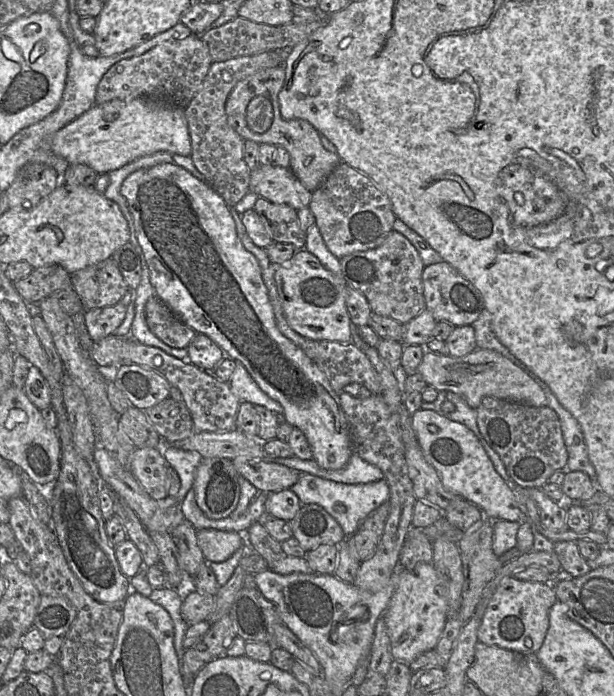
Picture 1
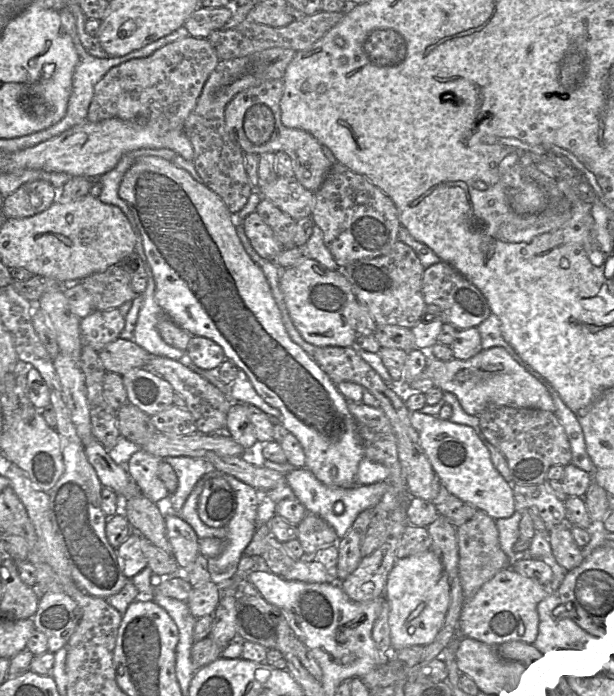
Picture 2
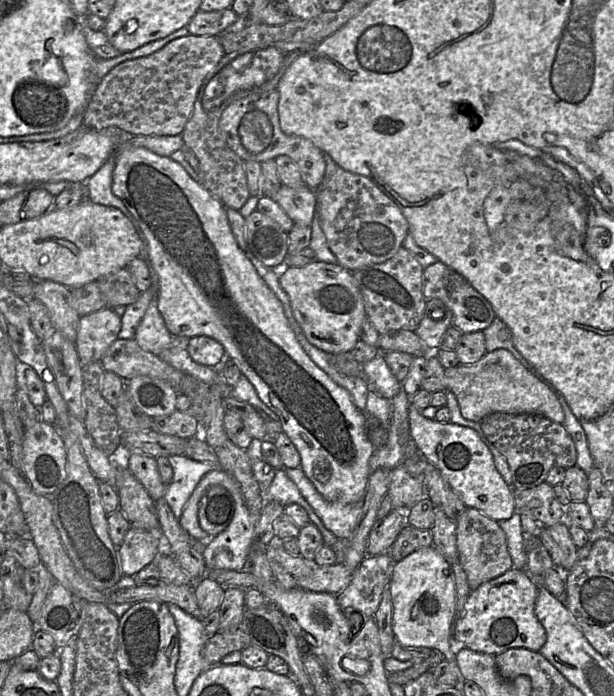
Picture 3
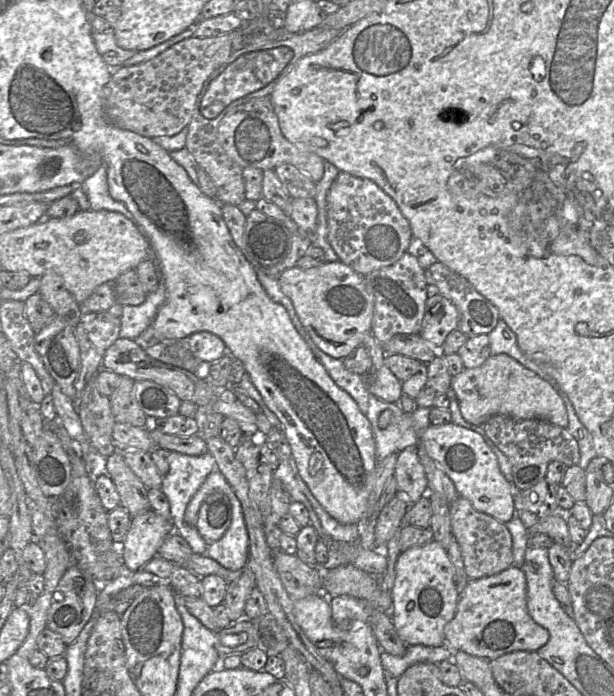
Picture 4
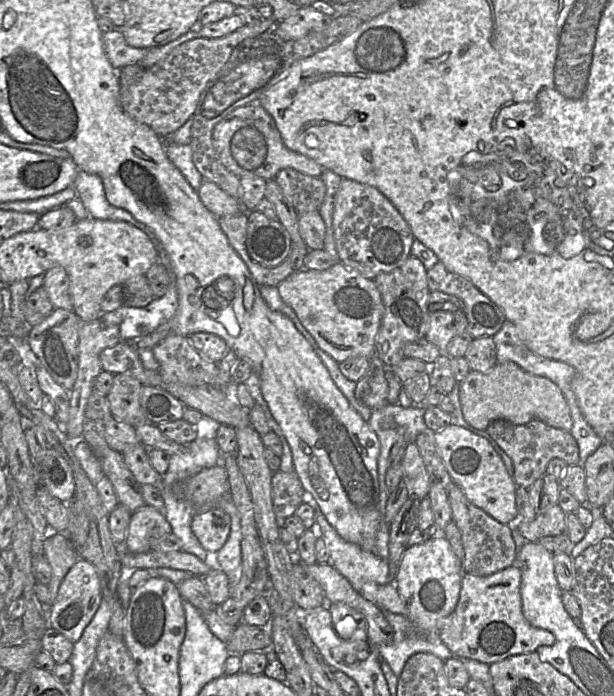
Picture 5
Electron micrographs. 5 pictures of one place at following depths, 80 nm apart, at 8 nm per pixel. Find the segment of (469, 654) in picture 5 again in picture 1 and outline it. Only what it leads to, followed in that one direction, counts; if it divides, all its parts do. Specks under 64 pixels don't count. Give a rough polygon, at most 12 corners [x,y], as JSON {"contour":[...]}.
{"contour":[[507,576],[478,641],[523,654],[542,646],[554,586]]}

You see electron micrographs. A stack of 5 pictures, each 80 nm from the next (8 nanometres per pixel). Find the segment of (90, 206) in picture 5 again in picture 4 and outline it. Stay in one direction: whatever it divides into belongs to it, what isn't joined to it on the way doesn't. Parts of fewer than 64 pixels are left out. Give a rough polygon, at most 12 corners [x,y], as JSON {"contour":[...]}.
{"contour":[[105,166],[80,186],[91,210],[119,212],[139,229],[122,202],[110,196]]}

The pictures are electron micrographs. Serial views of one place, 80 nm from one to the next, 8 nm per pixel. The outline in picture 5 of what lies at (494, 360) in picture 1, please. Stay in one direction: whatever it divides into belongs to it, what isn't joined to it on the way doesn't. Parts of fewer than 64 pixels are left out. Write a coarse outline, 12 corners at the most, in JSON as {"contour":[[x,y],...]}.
{"contour":[[512,361],[458,384],[464,419],[540,420],[567,432],[570,408],[551,380]]}

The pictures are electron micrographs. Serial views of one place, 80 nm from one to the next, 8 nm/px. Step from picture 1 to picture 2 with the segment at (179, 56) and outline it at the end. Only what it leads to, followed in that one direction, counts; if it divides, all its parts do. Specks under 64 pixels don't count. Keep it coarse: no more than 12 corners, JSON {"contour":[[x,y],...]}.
{"contour":[[207,38],[111,68],[87,121],[183,129],[219,62]]}

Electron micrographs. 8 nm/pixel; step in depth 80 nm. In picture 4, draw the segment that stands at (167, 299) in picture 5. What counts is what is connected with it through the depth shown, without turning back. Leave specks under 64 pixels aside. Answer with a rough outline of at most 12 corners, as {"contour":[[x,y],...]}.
{"contour":[[154,250],[159,287],[138,306],[125,305],[120,338],[136,339],[166,300],[162,264]]}

